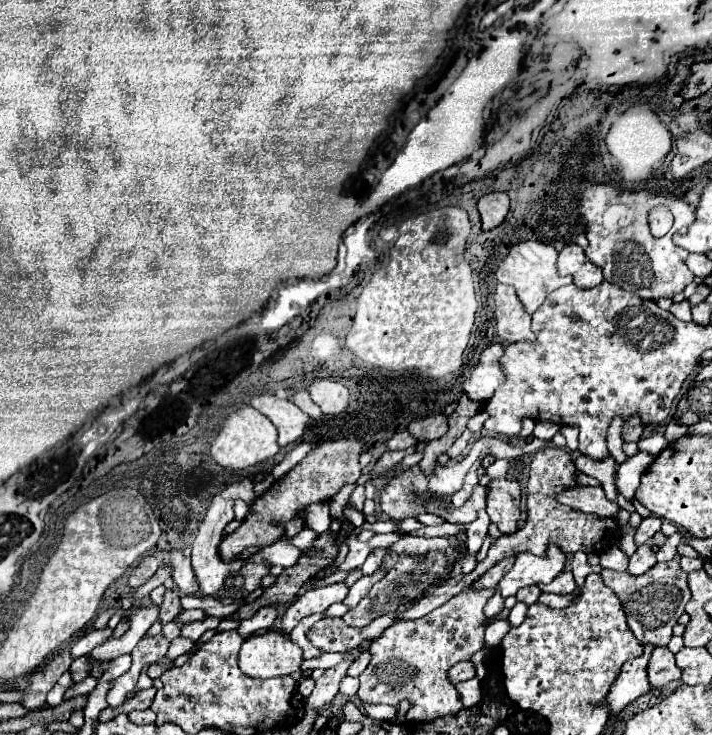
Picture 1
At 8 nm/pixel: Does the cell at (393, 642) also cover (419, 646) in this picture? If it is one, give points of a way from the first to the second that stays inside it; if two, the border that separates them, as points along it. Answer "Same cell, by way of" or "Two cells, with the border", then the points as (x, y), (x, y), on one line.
Same cell, by way of (406, 643)

